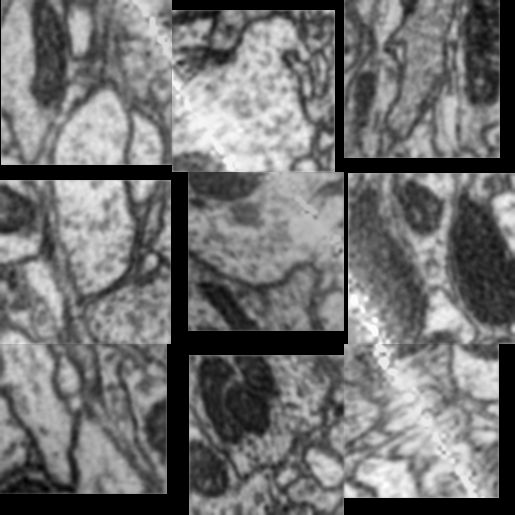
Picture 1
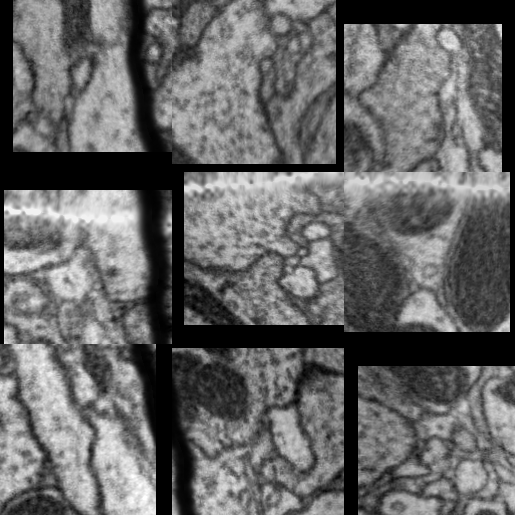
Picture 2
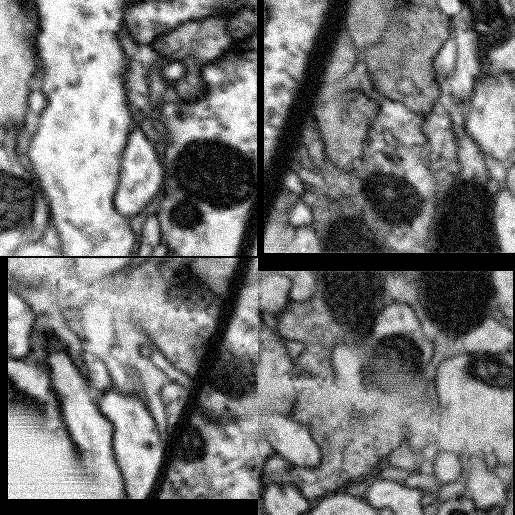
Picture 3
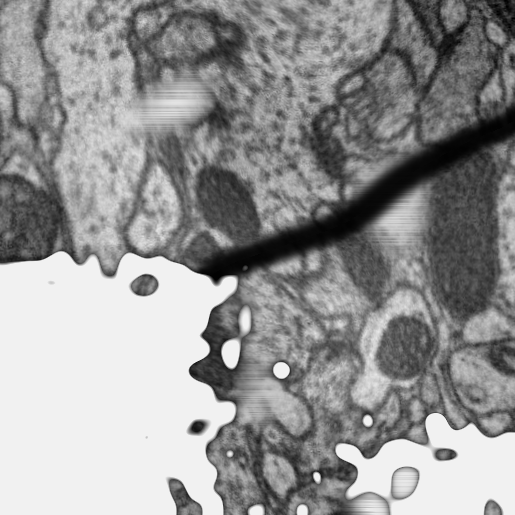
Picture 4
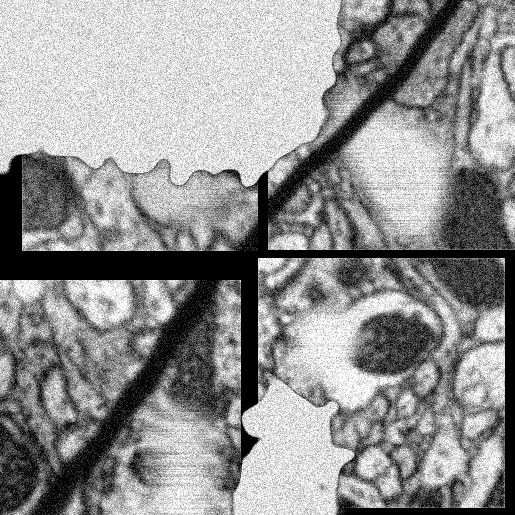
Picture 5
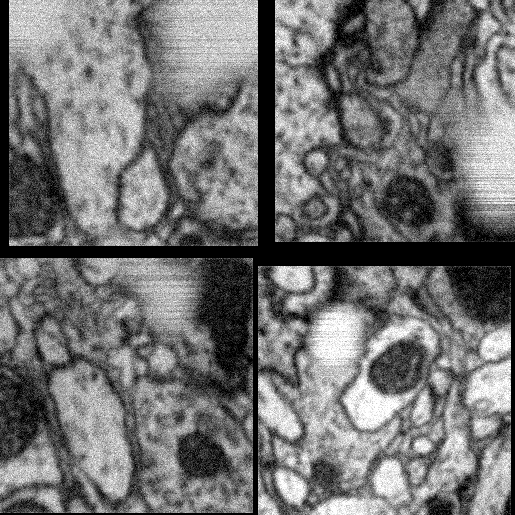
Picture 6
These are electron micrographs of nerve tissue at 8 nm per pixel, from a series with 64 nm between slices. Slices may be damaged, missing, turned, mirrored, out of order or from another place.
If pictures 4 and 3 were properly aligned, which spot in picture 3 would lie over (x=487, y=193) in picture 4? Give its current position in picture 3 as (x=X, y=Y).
(x=486, y=216)

